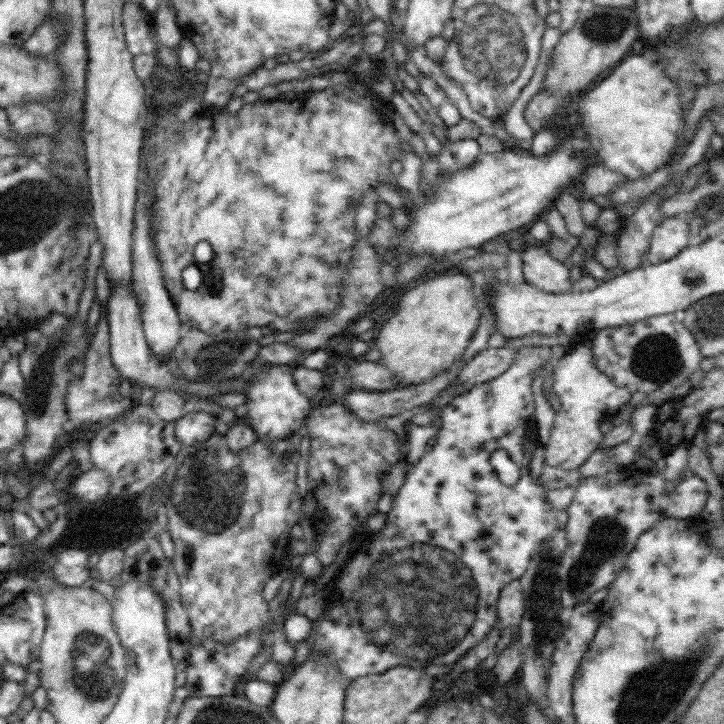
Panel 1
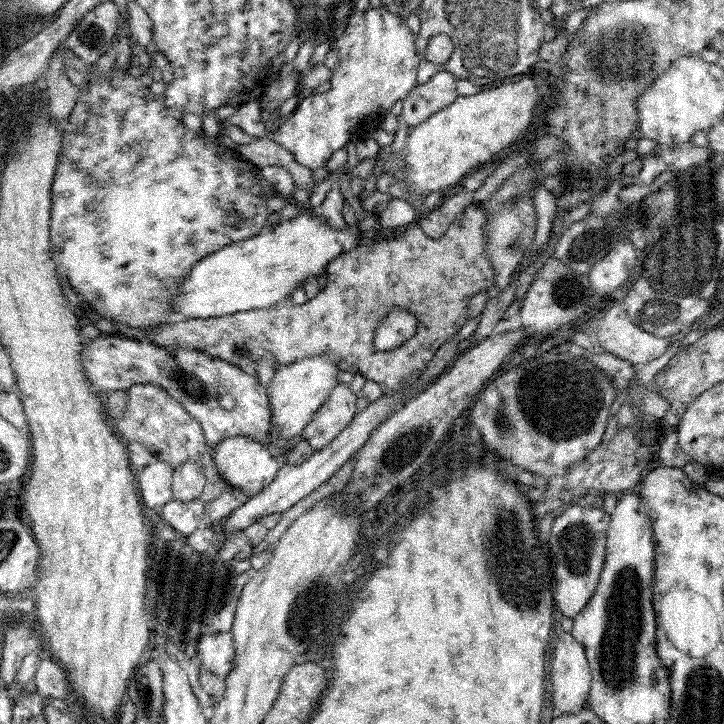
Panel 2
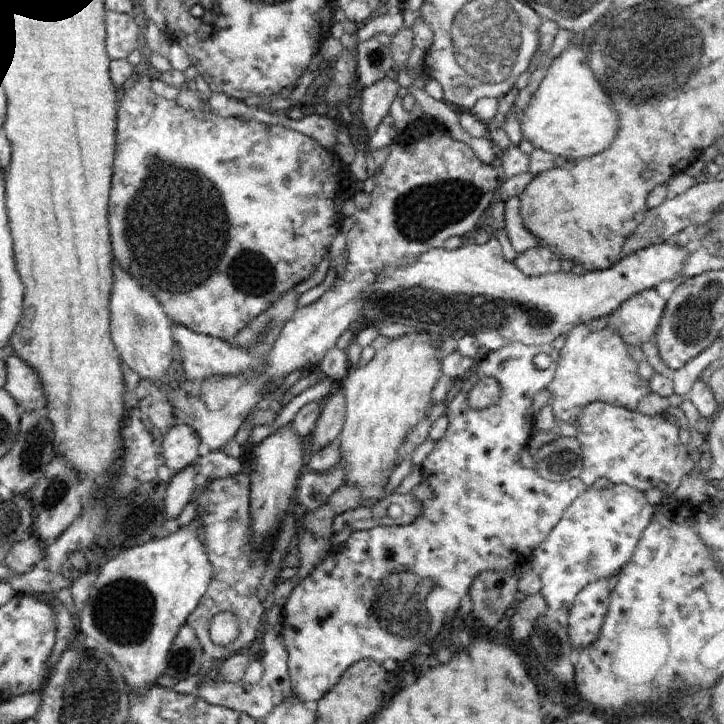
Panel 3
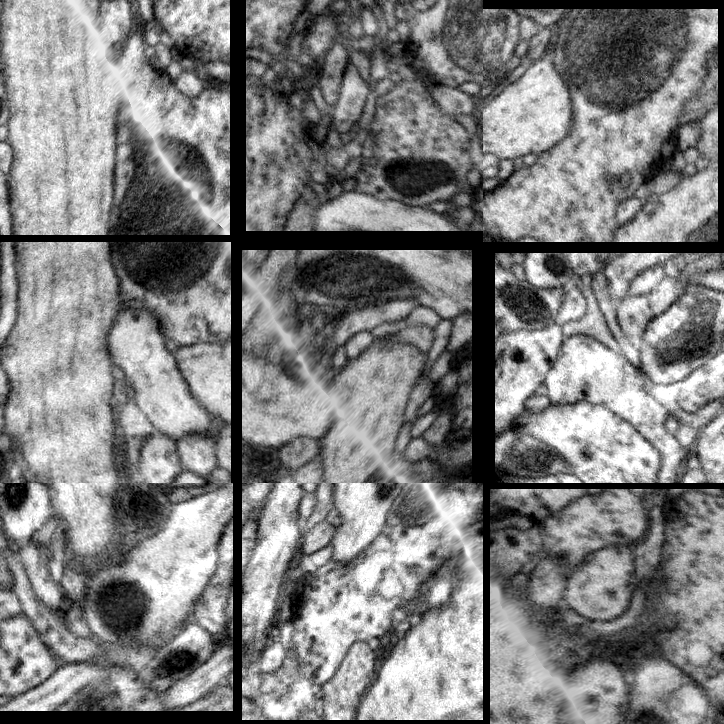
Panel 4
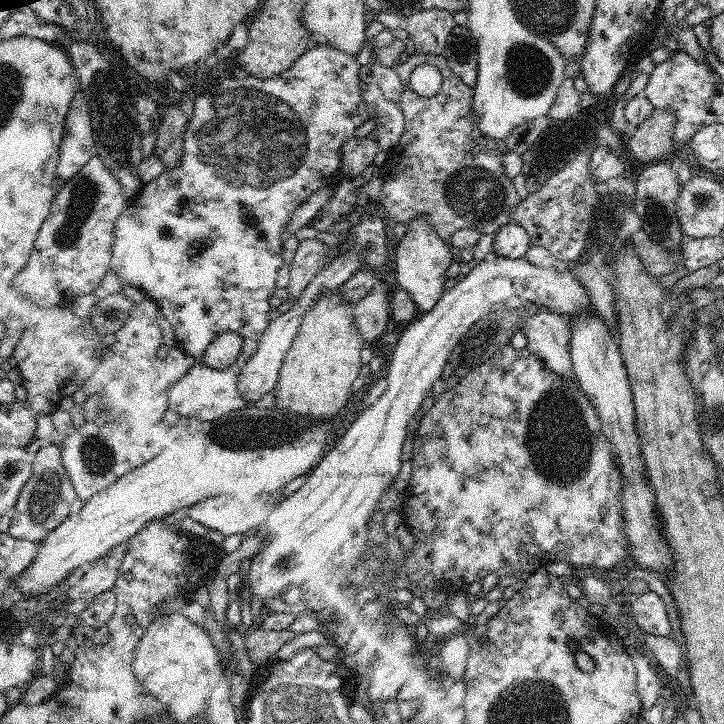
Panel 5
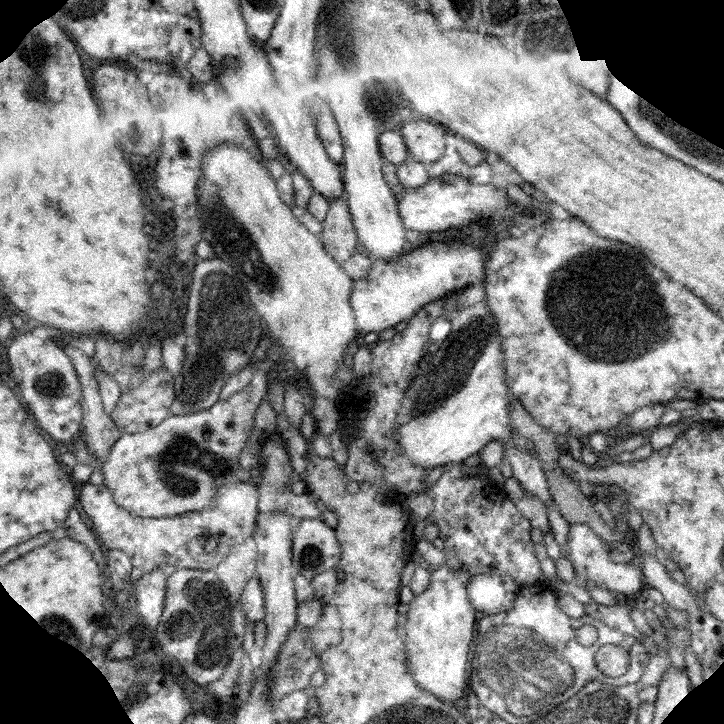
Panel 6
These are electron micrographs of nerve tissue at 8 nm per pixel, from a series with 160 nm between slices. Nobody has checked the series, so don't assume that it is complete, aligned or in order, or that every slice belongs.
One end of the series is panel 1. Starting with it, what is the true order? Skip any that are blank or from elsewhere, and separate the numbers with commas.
1, 5, 3, 4, 6, 2

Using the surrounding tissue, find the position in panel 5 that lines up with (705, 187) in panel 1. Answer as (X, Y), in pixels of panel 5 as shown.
(82, 622)

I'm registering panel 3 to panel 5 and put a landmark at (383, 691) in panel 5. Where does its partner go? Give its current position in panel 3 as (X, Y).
(408, 49)

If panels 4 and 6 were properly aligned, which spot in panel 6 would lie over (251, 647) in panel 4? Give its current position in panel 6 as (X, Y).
(229, 64)

